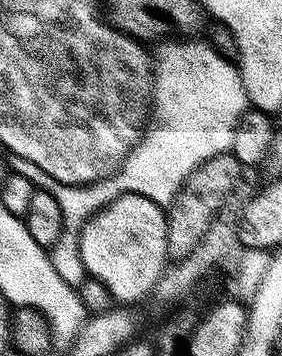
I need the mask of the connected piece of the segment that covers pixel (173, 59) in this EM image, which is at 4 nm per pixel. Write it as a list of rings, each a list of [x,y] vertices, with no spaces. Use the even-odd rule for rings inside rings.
[[[164,42],[159,45],[160,57],[157,55],[154,60],[156,69],[154,119],[145,131],[144,139],[132,151],[124,167],[101,184],[89,184],[87,188],[71,188],[61,184],[56,188],[53,196],[61,207],[64,228],[63,235],[50,253],[54,269],[58,270],[59,277],[70,287],[79,289],[86,279],[83,258],[80,257],[80,232],[89,219],[124,195],[141,195],[142,198],[148,198],[160,208],[168,210],[187,184],[187,180],[204,163],[233,151],[235,134],[239,130],[240,122],[250,111],[244,79],[240,77],[239,67],[233,61],[231,64],[222,53],[215,52],[208,44],[200,43],[204,42]]]

